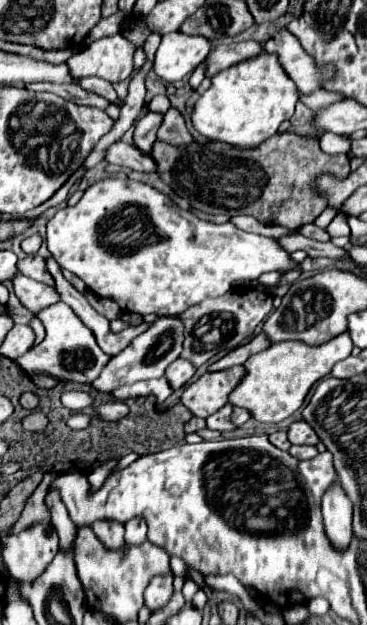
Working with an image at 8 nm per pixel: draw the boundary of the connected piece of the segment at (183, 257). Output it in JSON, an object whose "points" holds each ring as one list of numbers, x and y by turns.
{"points":[[106,178,94,182,74,208,66,206,56,212,48,222,46,242,52,258,62,268,82,278,94,294,114,298,124,312,136,312,142,316,152,312,158,316,180,314,206,298,226,294,238,280,254,280,264,272,300,270,300,264,280,246,278,240,244,232,232,222,214,224,200,220,192,212,178,208,154,186,130,178]]}

